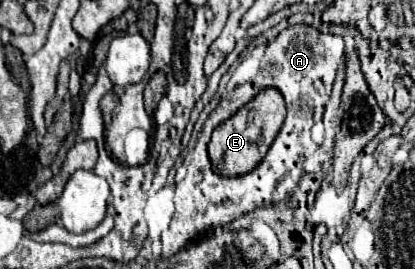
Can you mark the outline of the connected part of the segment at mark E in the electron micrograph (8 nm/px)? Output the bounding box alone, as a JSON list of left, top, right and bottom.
[208,87,286,177]

